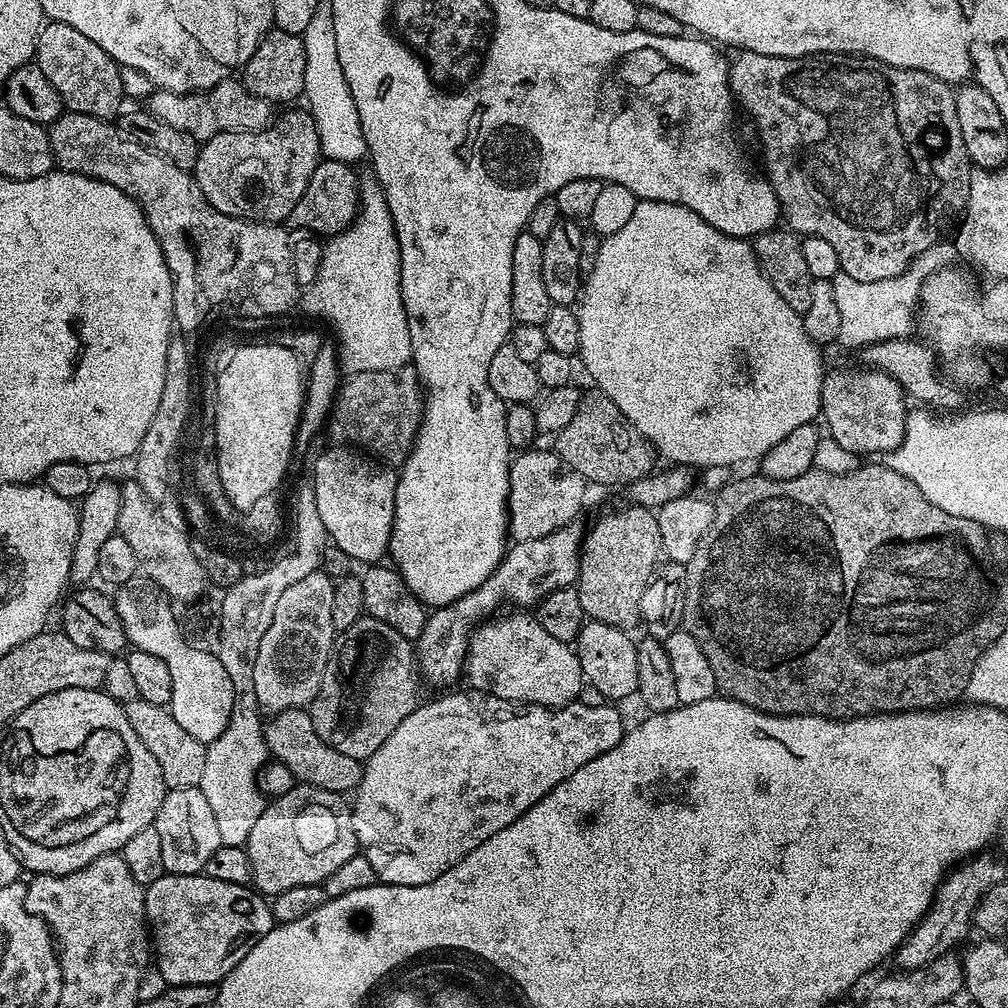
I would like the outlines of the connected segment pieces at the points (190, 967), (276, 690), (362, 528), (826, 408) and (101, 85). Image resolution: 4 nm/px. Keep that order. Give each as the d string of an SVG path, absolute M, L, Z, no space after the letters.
M166 874L162 878L158 878L158 882L147 885L144 888L144 914L147 927L150 929L150 940L154 945L154 967L160 971L162 978L166 978L169 986L190 986L191 984L219 985L224 976L230 974L230 970L234 970L234 966L238 966L238 962L242 962L242 958L246 958L246 954L250 954L250 950L254 950L254 946L258 946L258 942L262 938L266 938L266 934L270 934L270 930L274 926L269 901L261 896L259 892L243 884L218 882L218 878L210 878L203 874L194 876Z
M324 570L306 574L306 578L294 582L294 586L290 586L290 590L278 598L270 630L266 630L262 646L258 646L258 658L254 662L254 694L257 705L265 713L304 708L311 705L312 699L318 694L338 636L330 618L333 606L334 580Z
M340 447L344 448L322 453L310 477L318 515L333 545L336 543L350 559L361 560L361 565L375 566L389 555L397 473L383 463L363 460L351 447Z
M840 368L837 372L829 371L822 382L822 394L820 395L820 416L824 420L823 427L828 427L827 435L838 446L846 450L863 454L863 452L881 452L887 454L894 452L904 440L906 434L906 422L910 411L909 401L902 385L894 378L890 378L879 370L863 370L864 372L851 372L848 368Z
M53 20L41 27L36 37L36 54L34 62L50 78L50 86L58 90L60 100L70 112L90 114L99 120L115 121L121 115L120 103L126 100L120 65L102 50L86 34L74 30L74 26L66 26Z

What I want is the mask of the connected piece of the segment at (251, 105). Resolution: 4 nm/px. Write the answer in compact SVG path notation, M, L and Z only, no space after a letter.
M236 78L218 82L206 92L153 91L146 101L146 110L150 115L162 118L162 122L170 122L174 130L190 134L190 138L198 142L209 140L223 132L260 132L274 119L272 101L250 94Z

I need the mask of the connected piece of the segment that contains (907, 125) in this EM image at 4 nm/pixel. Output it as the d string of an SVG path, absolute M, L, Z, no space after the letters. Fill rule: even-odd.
M740 52L737 60L731 61L728 70L728 85L732 88L735 103L748 111L750 119L756 123L760 135L760 152L764 155L763 175L772 184L774 194L780 203L783 223L801 237L822 238L838 250L840 270L858 278L858 282L882 282L894 278L910 267L927 248L936 244L940 236L940 219L944 212L963 209L970 194L970 174L974 167L968 158L966 142L962 142L962 129L958 127L958 106L956 93L944 81L926 74L922 70L910 70L878 62L869 56L850 56L843 52L820 52L817 56L771 56Z

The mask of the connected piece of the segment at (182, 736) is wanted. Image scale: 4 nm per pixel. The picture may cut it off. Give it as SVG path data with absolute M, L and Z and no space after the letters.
M139 698L124 704L126 718L130 718L130 726L134 726L134 734L142 738L142 746L154 754L154 762L158 762L158 770L162 770L165 789L195 788L202 782L202 770L206 767L206 744L198 741L193 735L175 721L174 714L165 706L154 706L154 702L146 702Z

